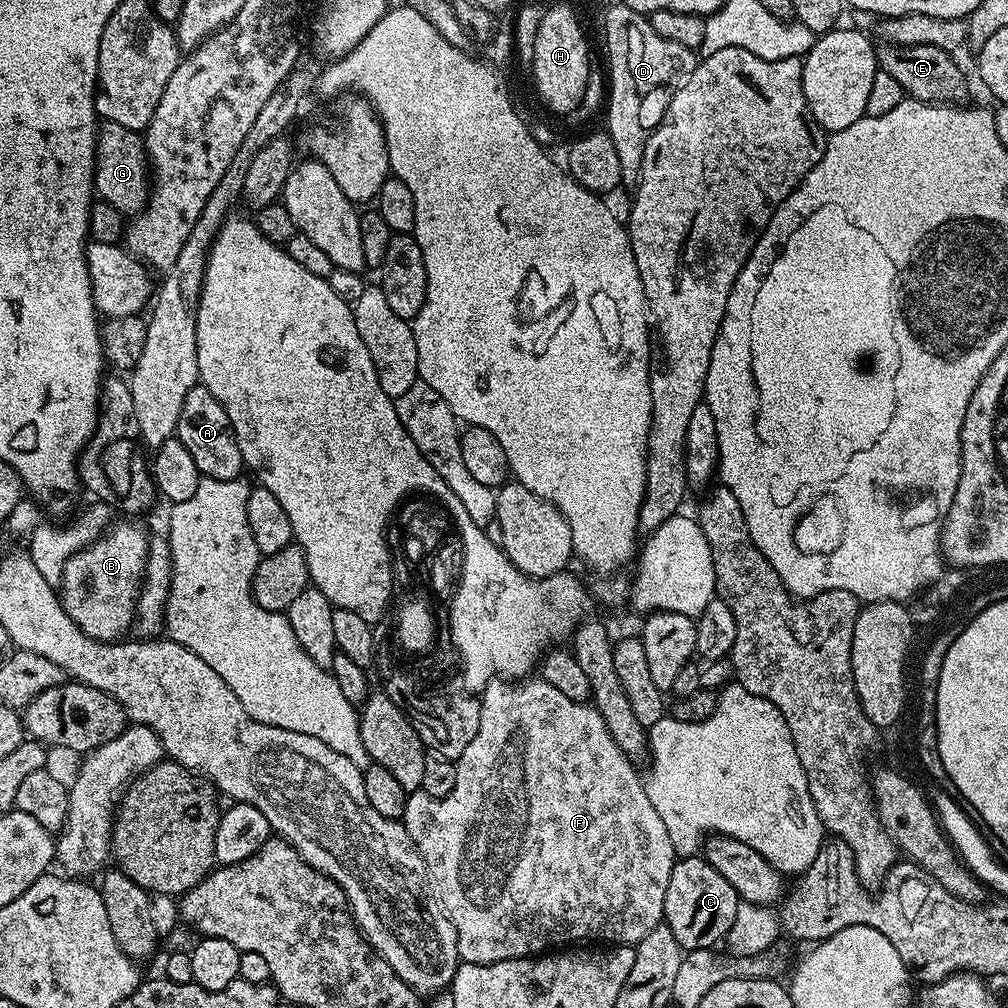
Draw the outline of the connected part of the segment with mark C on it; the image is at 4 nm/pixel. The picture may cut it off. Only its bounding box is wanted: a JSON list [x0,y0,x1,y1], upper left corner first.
[663,855,742,952]

